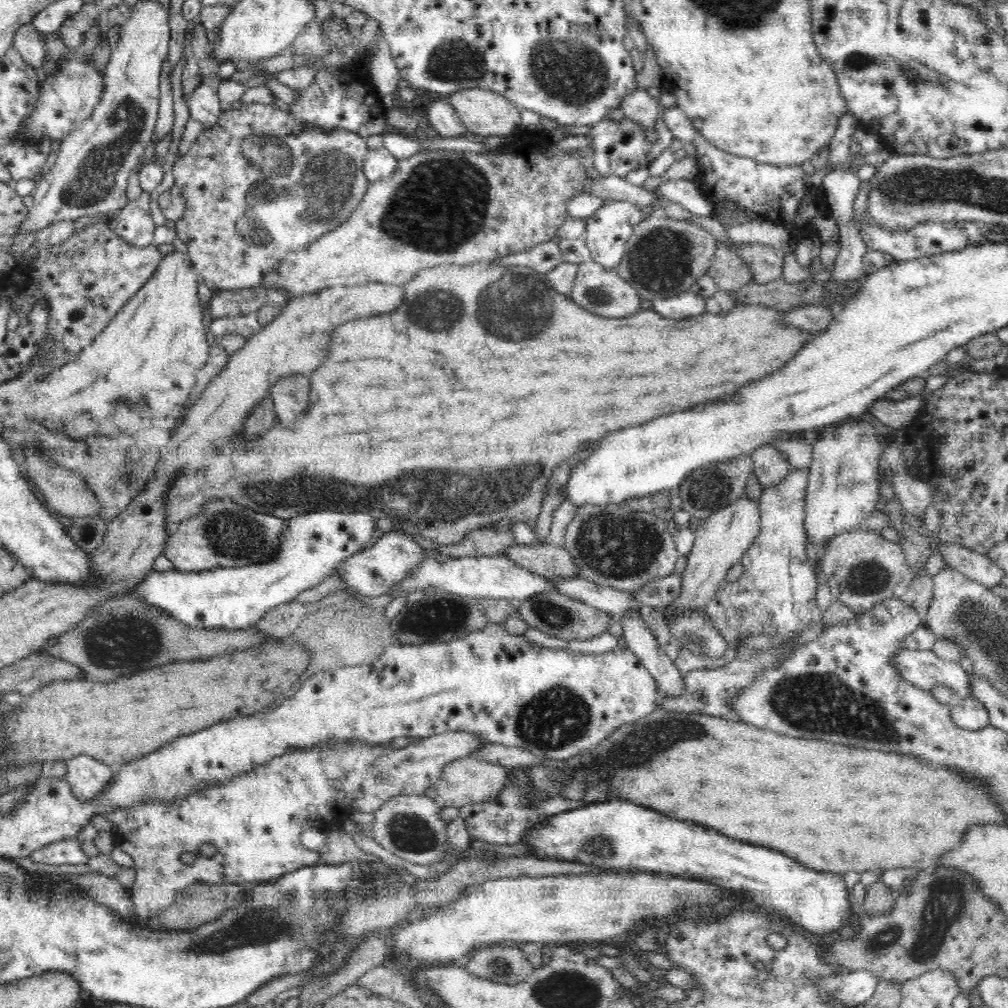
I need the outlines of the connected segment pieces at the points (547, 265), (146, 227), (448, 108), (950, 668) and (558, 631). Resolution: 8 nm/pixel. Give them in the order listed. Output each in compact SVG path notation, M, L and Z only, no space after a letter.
M544 242L534 246L531 251L518 252L492 259L490 262L500 266L520 265L534 267L540 272L547 272L564 262L559 244Z
M143 192L131 200L123 209L111 214L107 222L111 231L124 237L134 247L153 244L153 234L157 225L150 215L150 193Z
M443 98L430 102L423 110L426 111L429 126L433 126L442 138L465 138L470 132L462 125L454 107Z
M901 649L893 659L898 673L902 678L912 685L924 689L925 691L934 690L936 686L947 686L955 692L957 700L972 696L970 691L970 676L959 663L941 660L931 651L906 650Z
M540 592L540 594L522 600L519 604L522 605L519 614L530 628L536 628L550 636L567 641L586 640L598 634L608 633L613 620L606 612L558 592Z

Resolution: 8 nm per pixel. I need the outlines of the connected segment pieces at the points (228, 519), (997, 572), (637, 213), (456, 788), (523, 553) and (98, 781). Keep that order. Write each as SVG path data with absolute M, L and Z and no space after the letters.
M212 500L203 508L203 513L188 517L186 522L180 522L177 531L167 538L163 554L182 572L205 571L219 568L236 568L260 561L269 561L279 549L281 534L287 529L287 520L276 515L254 512L250 508L242 508L228 500Z
M937 537L936 541L946 566L960 571L964 576L986 587L996 587L1001 584L1002 578L1006 575L1004 569L986 555L976 553L960 544L944 543Z
M614 201L602 205L590 218L587 218L587 226L585 230L584 240L590 253L592 260L606 268L615 268L615 266L624 258L628 250L628 240L632 236L634 227L642 222L650 214L641 212L637 206L628 201Z
M472 756L456 759L444 766L440 778L434 785L437 798L441 805L456 808L496 799L497 794L507 785L512 769L514 768L508 769Z
M538 542L535 545L512 545L505 550L504 555L518 566L550 581L558 577L579 576L570 553L563 546Z
M78 754L65 761L65 764L65 779L71 786L72 794L84 802L103 791L116 772L115 766L90 758L87 754Z

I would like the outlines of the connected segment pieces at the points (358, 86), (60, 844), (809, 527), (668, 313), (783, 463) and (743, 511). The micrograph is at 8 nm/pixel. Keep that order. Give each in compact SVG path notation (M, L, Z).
M358 49L357 55L353 61L348 64L333 66L329 68L320 68L317 70L314 80L309 86L298 91L299 98L290 104L289 114L306 125L322 126L324 129L340 128L346 131L356 133L364 138L372 135L381 135L387 128L387 114L380 98L376 95L376 87L373 81L369 79L371 74L368 69L363 68L363 62L366 60L365 49Z
M76 837L64 838L64 840L53 842L35 850L30 859L34 863L56 866L87 865L89 858L80 844L80 840Z
M848 417L822 429L819 439L813 444L812 464L808 468L803 522L808 544L824 545L837 534L864 525L870 514L880 508L882 500L879 491L879 470L883 449L878 445L879 440L879 434L870 423L855 421L855 417Z
M690 289L669 297L653 300L652 308L666 316L666 318L688 318L688 316L696 316L706 311L705 298L699 294L694 294Z
M771 444L759 446L748 455L751 457L752 472L764 488L776 485L794 470L785 456Z
M738 498L726 508L717 510L702 520L695 531L695 541L687 556L687 564L681 574L682 592L671 606L688 615L704 609L717 594L716 588L726 578L731 566L740 562L743 554L760 532L760 511L757 499Z

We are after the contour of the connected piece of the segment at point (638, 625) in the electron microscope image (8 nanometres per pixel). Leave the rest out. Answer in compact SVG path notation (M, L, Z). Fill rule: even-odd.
M630 612L620 618L625 645L657 682L660 697L675 697L685 693L683 676L674 662L660 649L655 634L646 625L640 612Z

